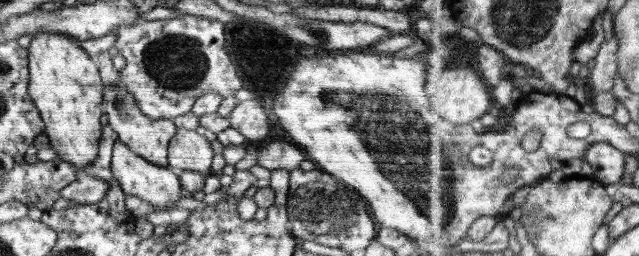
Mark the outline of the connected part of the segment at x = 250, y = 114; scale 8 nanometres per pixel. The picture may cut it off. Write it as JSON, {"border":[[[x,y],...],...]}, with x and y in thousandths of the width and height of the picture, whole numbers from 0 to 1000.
{"border":[[[402,387],[371,402],[358,445],[358,469],[360,500],[368,500],[374,523],[380,523],[387,555],[413,547],[424,512],[416,414]]]}

